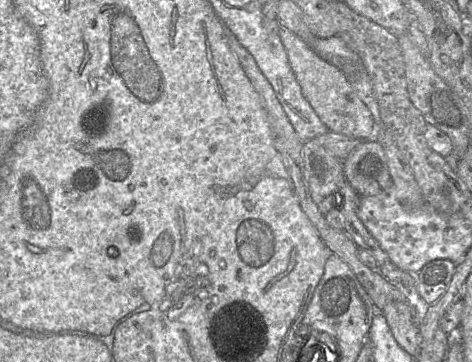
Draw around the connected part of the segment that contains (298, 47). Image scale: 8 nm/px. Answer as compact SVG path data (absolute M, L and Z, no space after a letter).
M280 28L279 37L303 96L329 131L359 140L374 138L377 125L370 110L355 93L346 75L317 55L308 44L289 29Z

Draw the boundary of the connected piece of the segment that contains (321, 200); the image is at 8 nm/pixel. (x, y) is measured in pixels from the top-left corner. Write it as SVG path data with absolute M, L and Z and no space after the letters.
M316 138L303 143L301 157L312 200L321 214L340 208L341 189L347 182L343 161L330 154Z

